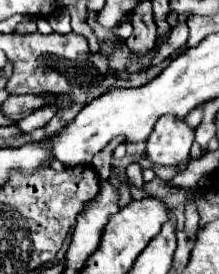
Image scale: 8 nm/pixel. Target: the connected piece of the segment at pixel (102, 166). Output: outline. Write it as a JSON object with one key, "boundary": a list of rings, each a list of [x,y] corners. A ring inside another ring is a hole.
{"boundary":[[[118,136],[118,138],[114,138],[104,150],[100,150],[96,156],[94,156],[94,160],[92,160],[92,168],[98,172],[98,176],[100,178],[104,178],[104,180],[108,180],[108,176],[110,176],[110,162],[112,162],[112,152],[116,150],[116,146],[120,144],[120,142],[124,142],[124,138],[122,136]]]}

